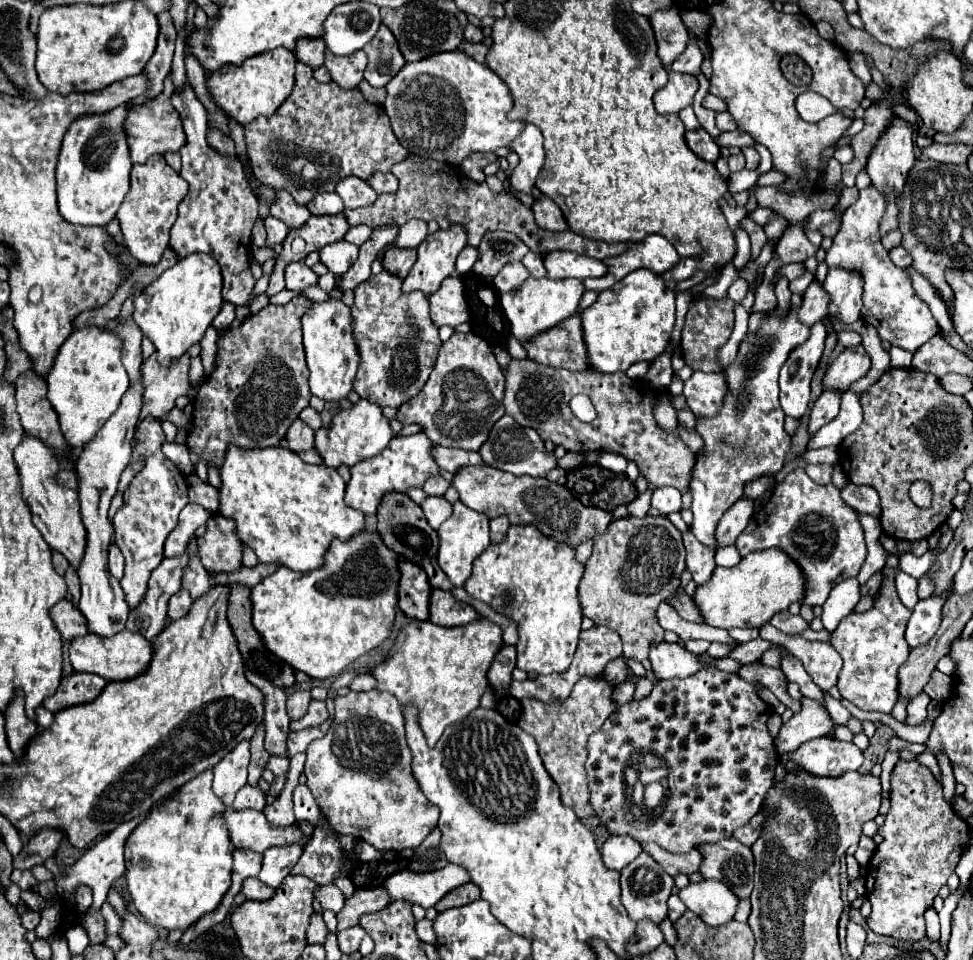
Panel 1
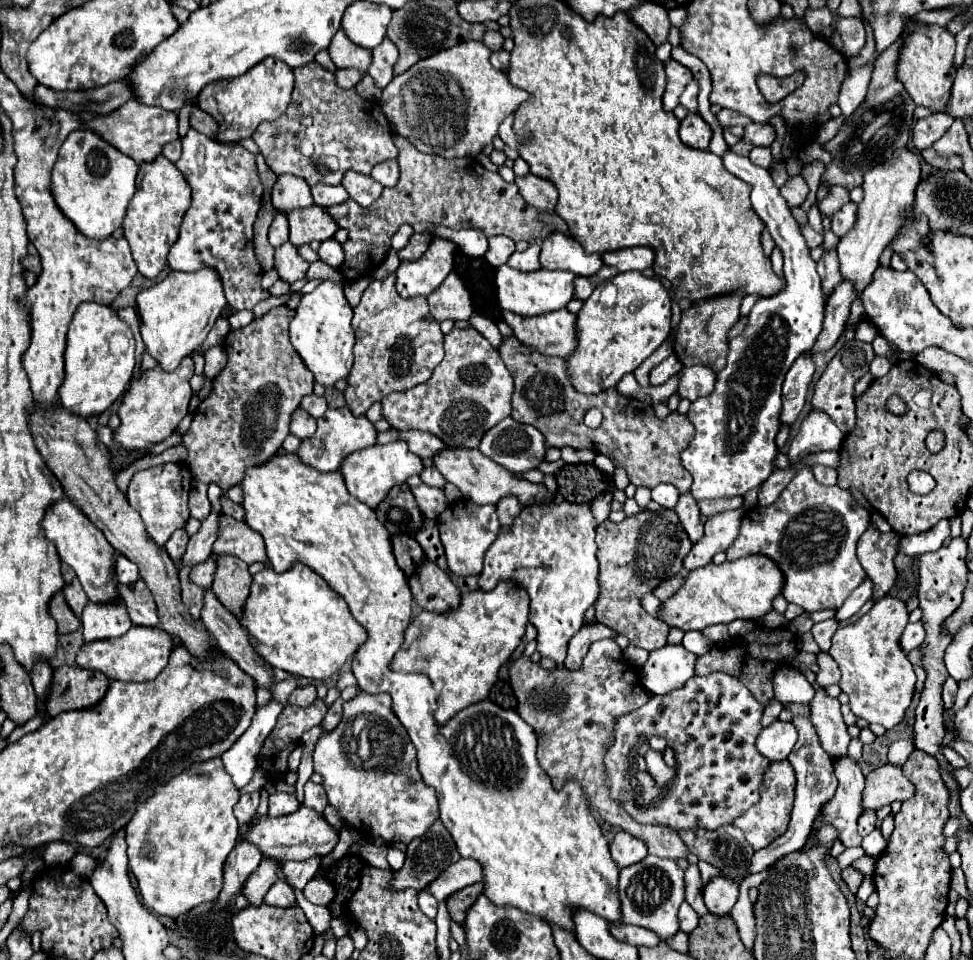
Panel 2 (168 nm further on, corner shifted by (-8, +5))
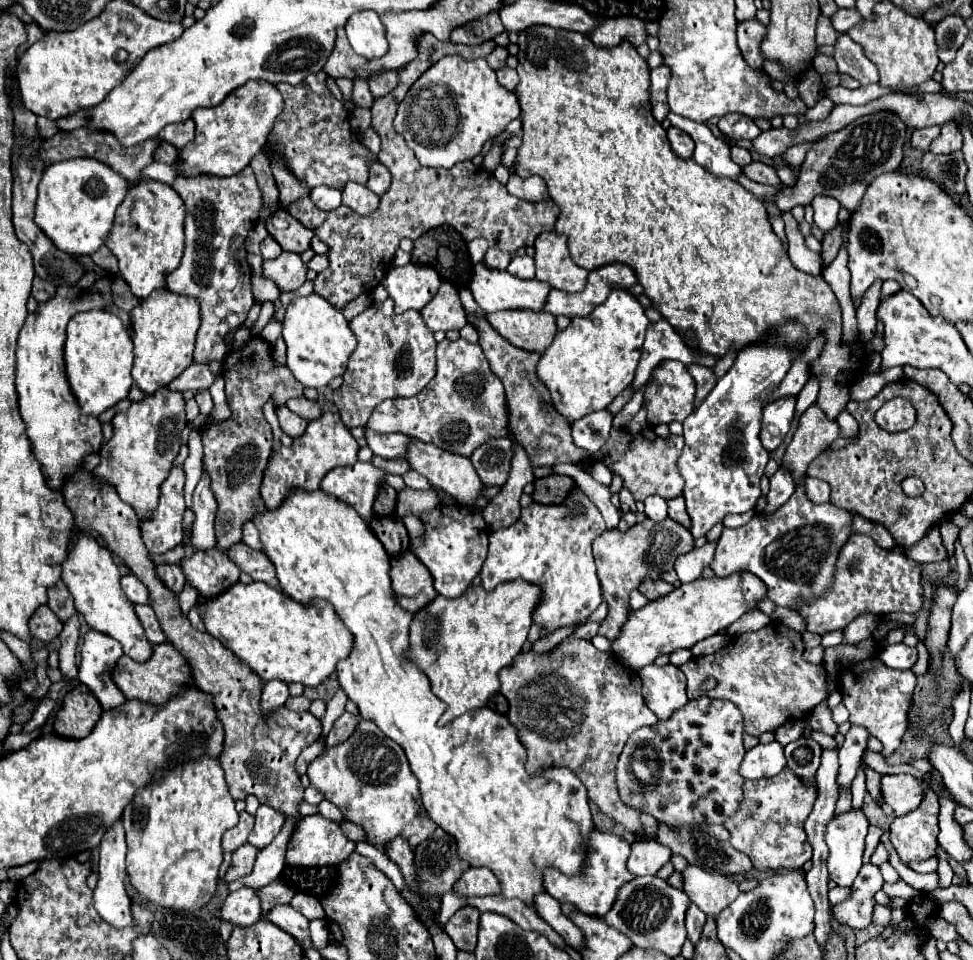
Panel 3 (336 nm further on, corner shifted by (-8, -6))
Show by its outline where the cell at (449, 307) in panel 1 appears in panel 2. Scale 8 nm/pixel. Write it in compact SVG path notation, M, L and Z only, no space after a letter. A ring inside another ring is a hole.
M450 272L448 278L436 288L430 296L430 312L436 322L444 320L468 320L474 312L470 294L456 272Z

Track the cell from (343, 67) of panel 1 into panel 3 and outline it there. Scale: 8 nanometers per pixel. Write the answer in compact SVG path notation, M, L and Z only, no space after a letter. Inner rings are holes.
M338 29L336 31L338 37L336 37L336 45L332 49L332 55L328 57L326 65L324 65L324 71L328 77L332 79L338 79L338 77L346 77L346 79L352 79L352 69L356 65L362 65L366 59L356 55L354 49L348 45L348 39L346 39L346 33L344 29Z

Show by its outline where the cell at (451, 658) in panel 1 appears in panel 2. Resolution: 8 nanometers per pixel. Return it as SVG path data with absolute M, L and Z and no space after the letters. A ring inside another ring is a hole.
M500 582L494 590L462 594L462 604L454 612L420 612L404 632L404 644L392 660L392 670L426 674L438 694L434 718L446 724L454 714L484 700L498 680L500 666L518 648L528 624L530 600L512 582Z

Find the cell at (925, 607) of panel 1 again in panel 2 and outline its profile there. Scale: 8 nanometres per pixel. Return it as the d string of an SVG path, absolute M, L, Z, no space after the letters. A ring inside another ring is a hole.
M918 620L918 622L908 624L906 630L904 630L904 634L902 634L902 644L904 644L904 648L906 648L906 654L908 654L910 650L918 648L918 646L924 642L924 638L926 638L924 622Z

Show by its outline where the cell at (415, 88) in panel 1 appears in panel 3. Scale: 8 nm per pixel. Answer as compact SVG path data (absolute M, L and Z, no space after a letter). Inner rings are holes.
M442 57L436 61L406 93L404 101L398 107L396 119L394 119L394 129L406 139L408 147L416 153L418 161L426 167L444 167L450 169L460 161L468 161L474 155L482 151L482 145L494 137L500 135L506 125L520 115L520 105L518 97L504 89L496 81L496 73L488 67L486 59L472 59L464 61L462 57Z

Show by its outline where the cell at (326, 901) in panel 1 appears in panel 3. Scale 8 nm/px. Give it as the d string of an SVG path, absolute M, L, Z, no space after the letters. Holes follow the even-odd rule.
M296 893L294 899L290 901L290 905L300 911L306 919L324 919L324 909L320 905L320 901L312 895L306 895L306 893Z

